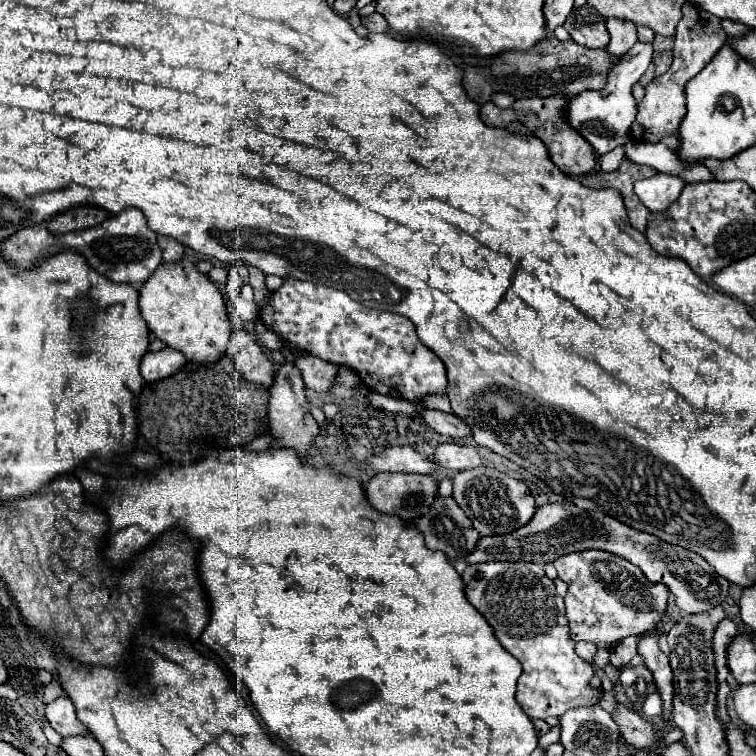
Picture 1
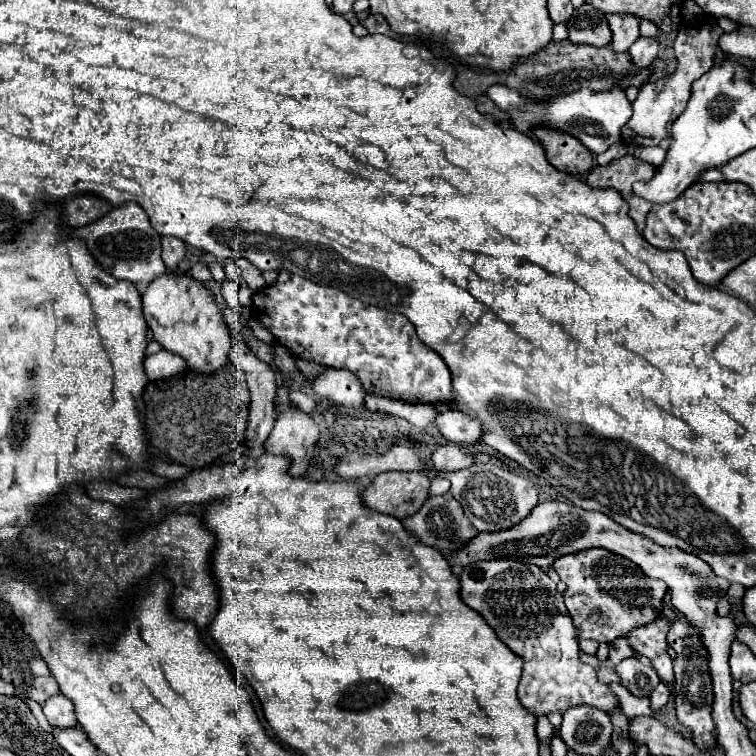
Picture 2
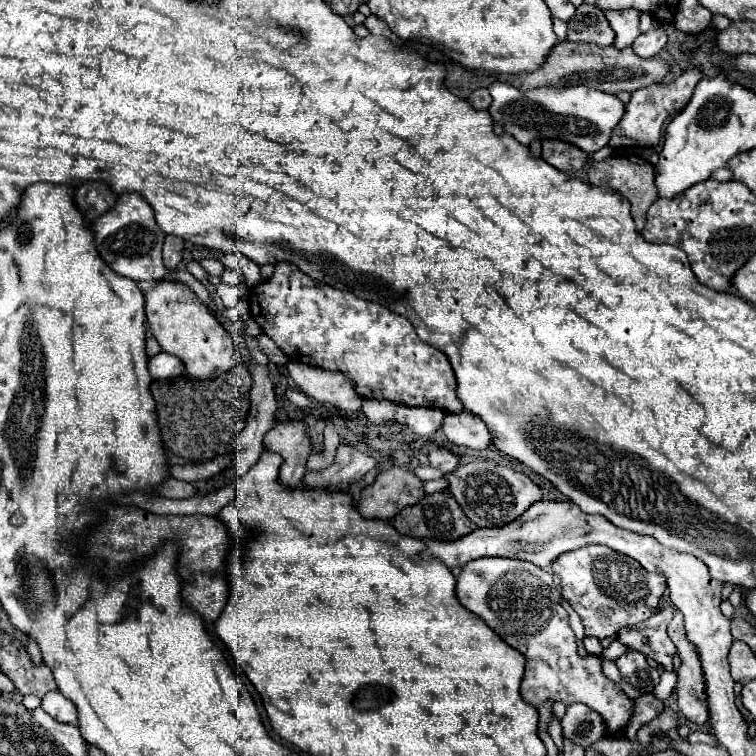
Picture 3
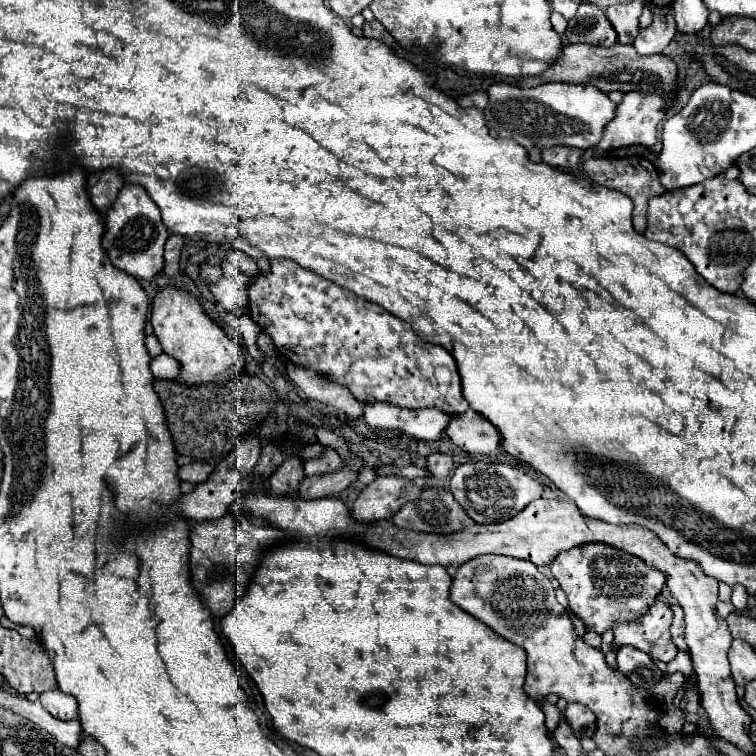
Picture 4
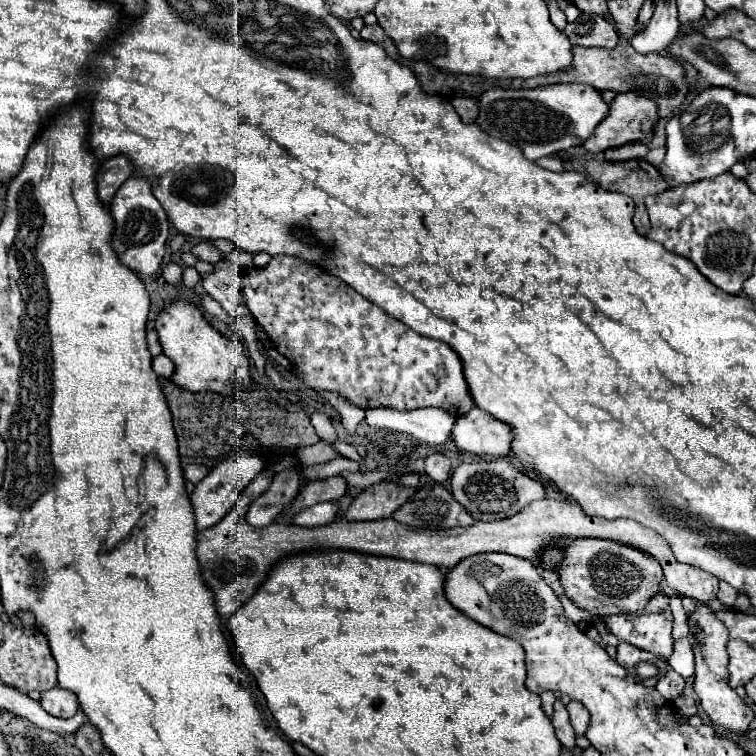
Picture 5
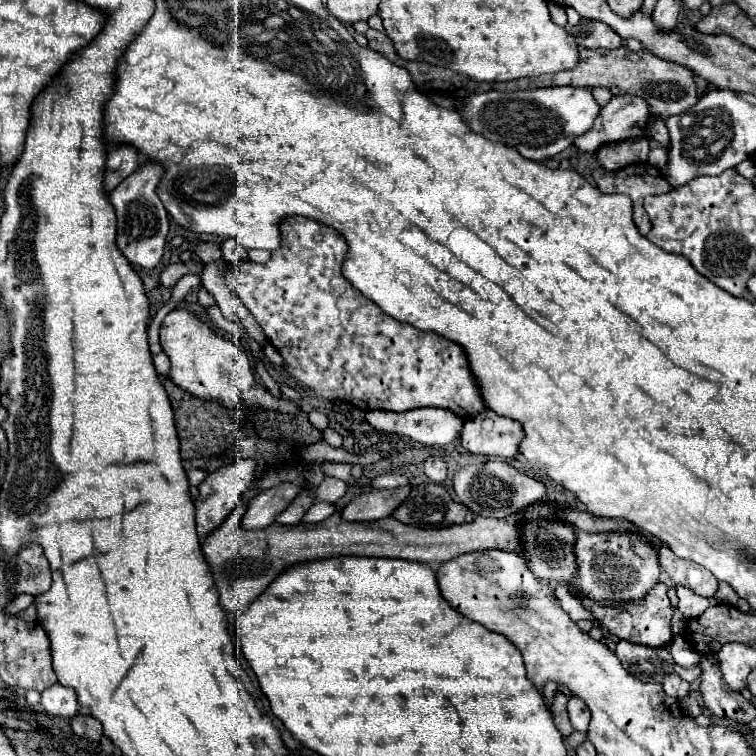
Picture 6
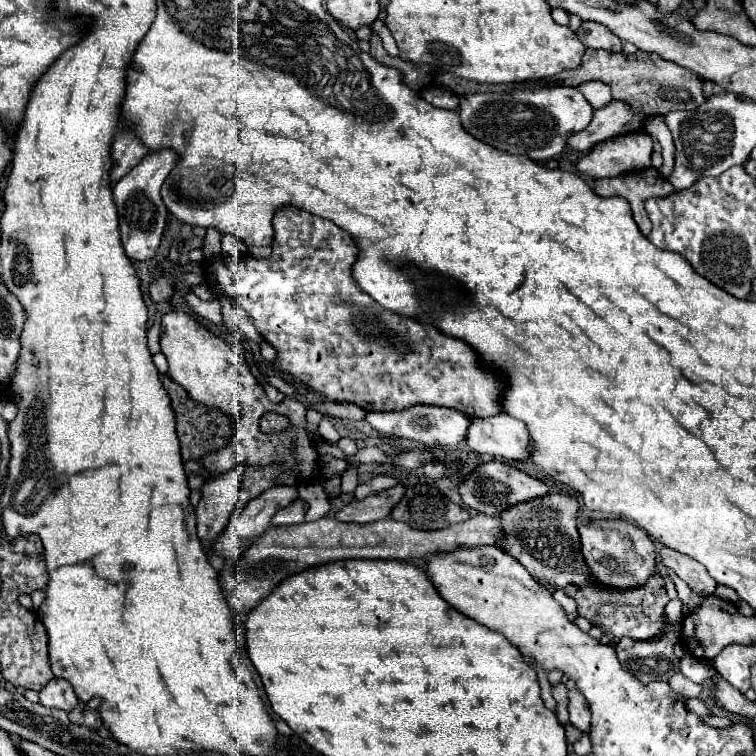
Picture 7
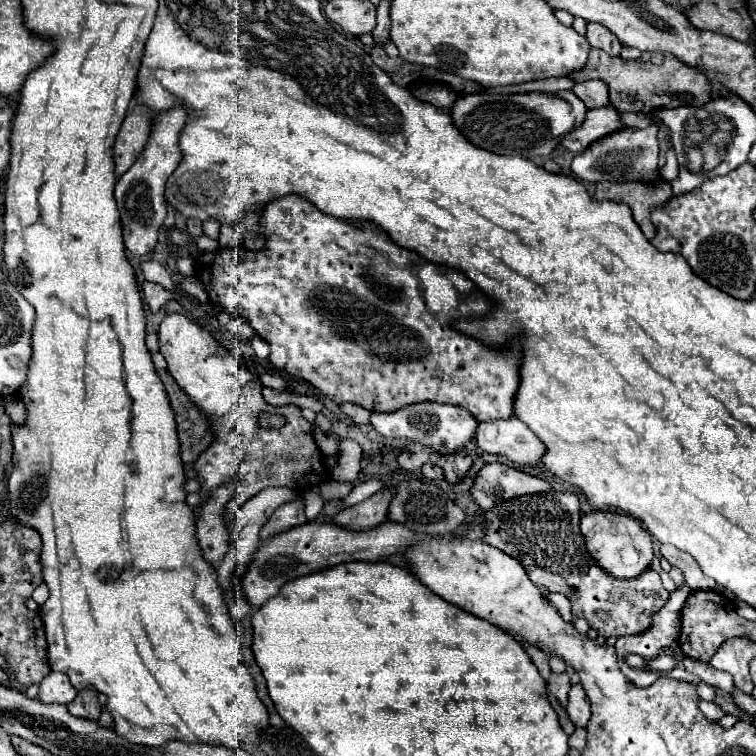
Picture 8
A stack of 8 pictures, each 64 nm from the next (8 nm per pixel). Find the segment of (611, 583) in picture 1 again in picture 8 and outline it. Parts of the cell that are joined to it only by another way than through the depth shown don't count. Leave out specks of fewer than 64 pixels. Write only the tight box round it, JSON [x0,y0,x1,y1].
[580,512,654,578]

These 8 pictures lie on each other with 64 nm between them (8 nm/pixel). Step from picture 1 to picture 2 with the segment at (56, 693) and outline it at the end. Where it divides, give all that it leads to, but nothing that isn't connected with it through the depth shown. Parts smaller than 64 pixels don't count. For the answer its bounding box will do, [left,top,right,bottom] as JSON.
[28,678,60,704]

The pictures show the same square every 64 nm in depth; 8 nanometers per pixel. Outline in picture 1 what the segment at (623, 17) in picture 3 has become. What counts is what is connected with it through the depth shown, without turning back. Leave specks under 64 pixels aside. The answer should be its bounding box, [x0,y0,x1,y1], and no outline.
[606,18,636,56]

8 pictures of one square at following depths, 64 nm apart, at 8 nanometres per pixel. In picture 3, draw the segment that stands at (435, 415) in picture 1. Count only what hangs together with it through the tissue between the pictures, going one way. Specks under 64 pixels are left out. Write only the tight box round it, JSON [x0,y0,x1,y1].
[442,410,490,450]

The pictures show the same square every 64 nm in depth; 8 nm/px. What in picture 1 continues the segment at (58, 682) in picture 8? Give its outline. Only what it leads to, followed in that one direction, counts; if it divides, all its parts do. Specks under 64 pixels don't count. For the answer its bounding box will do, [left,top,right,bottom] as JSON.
[46,696,90,738]

